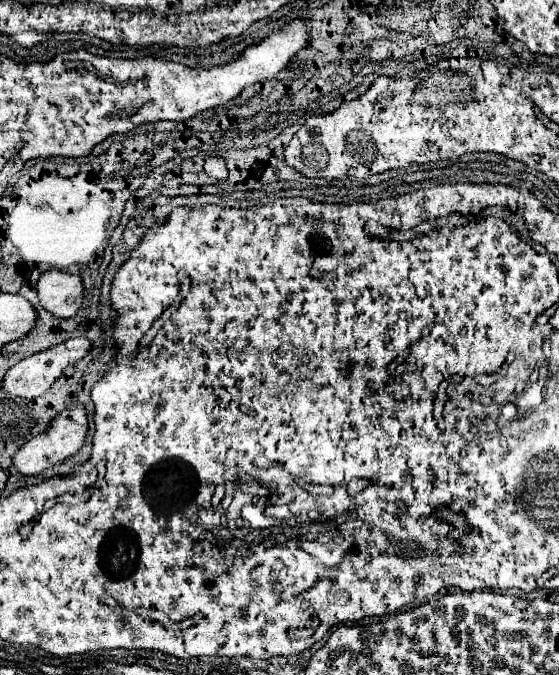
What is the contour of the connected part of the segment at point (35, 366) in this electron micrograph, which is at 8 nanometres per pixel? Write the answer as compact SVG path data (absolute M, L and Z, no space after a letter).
M70 338L62 344L56 344L56 346L50 346L48 350L42 350L34 356L28 356L24 358L22 362L18 362L16 366L12 366L6 376L4 376L4 388L12 394L12 396L22 396L22 398L36 398L40 394L44 394L50 384L62 376L64 368L74 364L76 360L80 360L86 352L90 350L90 342L86 338Z

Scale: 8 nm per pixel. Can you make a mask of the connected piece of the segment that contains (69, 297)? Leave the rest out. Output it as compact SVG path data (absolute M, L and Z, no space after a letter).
M56 268L40 274L36 292L44 310L54 314L56 318L70 318L78 312L82 304L82 278L60 272Z

